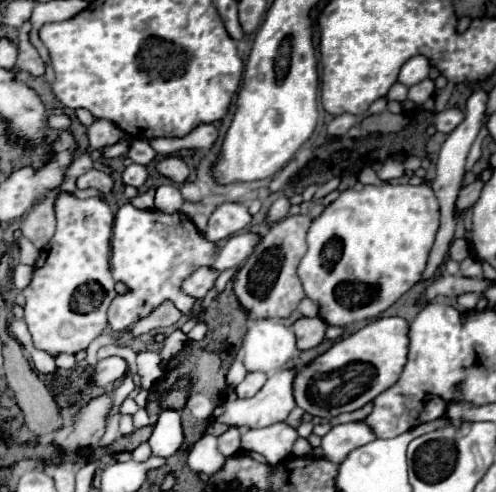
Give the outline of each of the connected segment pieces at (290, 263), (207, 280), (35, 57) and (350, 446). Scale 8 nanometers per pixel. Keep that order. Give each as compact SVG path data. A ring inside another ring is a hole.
M289 215L269 227L255 253L235 273L235 295L249 319L285 319L305 297L303 285L297 277L297 265L307 251L305 235L311 225L307 215Z
M199 267L185 283L183 283L183 289L185 293L197 297L197 299L203 299L207 295L207 291L215 289L215 281L219 277L219 271L213 269L213 267Z
M23 23L19 27L19 61L17 61L17 71L29 69L29 71L39 71L37 75L45 73L45 65L37 53L37 49L33 45L29 45L29 31L31 31L31 23Z
M363 421L335 425L323 437L323 445L321 445L323 457L333 463L343 463L349 451L363 447L365 443L371 443L373 439L377 439L377 435L373 435L373 429Z

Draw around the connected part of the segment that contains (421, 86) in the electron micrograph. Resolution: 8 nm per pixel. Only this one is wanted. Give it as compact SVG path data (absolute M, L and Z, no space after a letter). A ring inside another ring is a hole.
M425 79L425 81L409 87L409 99L411 99L415 105L423 105L425 101L431 99L433 91L435 91L435 83L433 83L431 79Z

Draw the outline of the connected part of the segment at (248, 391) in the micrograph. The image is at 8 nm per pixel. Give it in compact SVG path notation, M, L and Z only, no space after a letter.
M247 373L247 377L235 387L237 397L239 397L239 399L253 397L253 395L265 385L265 379L267 379L265 373Z

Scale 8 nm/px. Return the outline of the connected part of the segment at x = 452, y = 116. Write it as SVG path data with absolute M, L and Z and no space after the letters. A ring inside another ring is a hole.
M445 109L441 113L437 113L437 119L435 119L435 127L441 131L441 133L451 133L461 121L463 121L463 111L459 109Z

